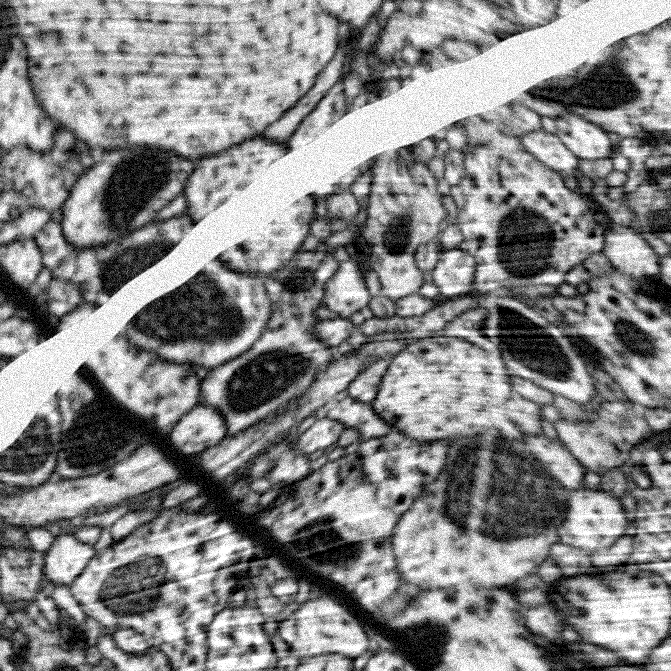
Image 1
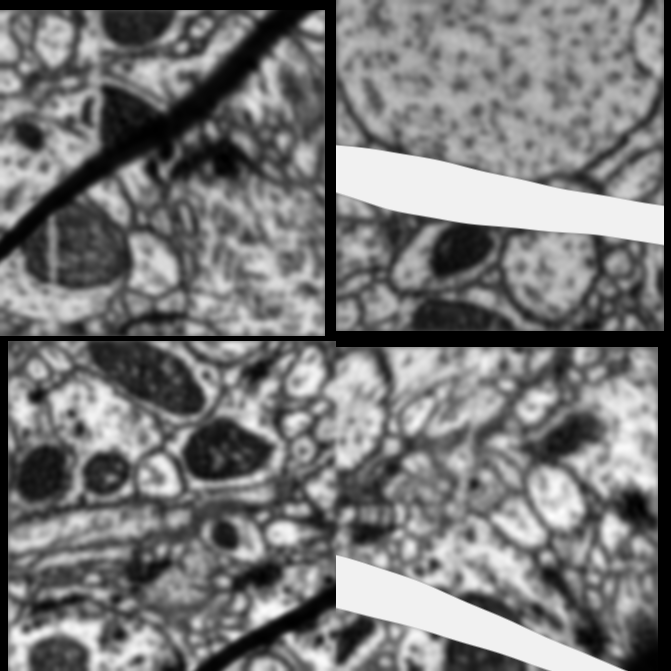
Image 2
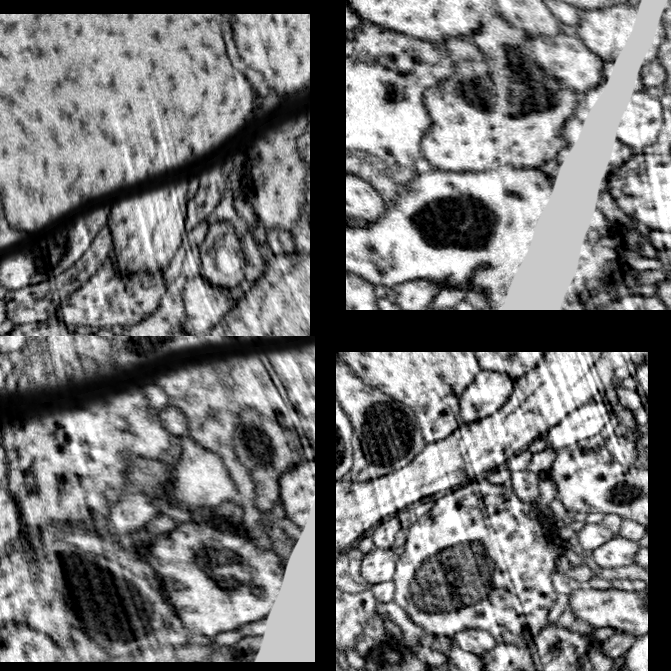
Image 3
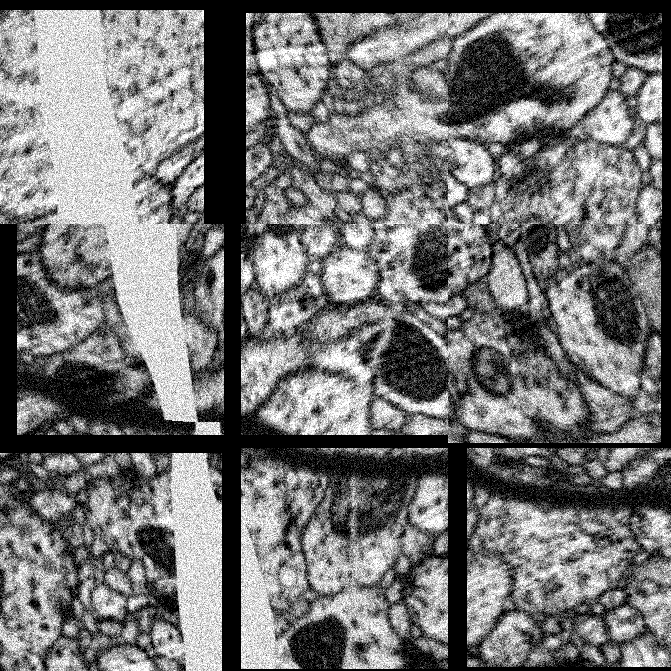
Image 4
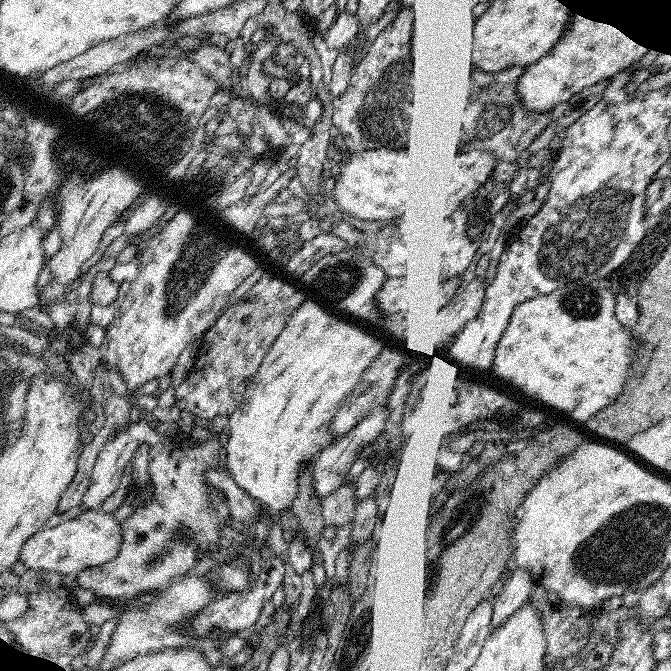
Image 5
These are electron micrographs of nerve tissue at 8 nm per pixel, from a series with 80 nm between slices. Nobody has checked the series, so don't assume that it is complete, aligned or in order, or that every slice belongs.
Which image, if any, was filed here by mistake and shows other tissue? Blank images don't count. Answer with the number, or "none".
5

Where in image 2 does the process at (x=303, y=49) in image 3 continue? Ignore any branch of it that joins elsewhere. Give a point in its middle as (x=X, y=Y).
(x=336, y=424)

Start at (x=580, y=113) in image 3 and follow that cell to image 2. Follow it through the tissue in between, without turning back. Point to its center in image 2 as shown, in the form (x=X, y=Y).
(x=156, y=267)

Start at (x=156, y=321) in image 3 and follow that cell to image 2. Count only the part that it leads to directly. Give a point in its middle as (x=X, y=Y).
(x=238, y=446)

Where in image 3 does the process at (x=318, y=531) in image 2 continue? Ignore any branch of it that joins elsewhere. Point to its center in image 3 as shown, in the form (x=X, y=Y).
(x=585, y=422)

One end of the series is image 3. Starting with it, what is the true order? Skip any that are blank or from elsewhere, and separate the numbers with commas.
3, 4, 1, 2

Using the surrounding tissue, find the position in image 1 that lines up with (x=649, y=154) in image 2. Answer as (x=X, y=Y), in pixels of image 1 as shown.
(x=333, y=85)

